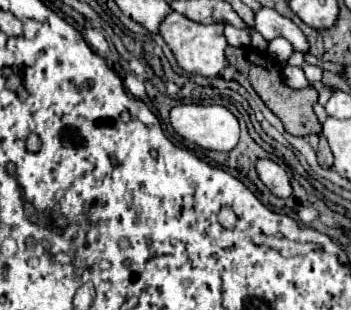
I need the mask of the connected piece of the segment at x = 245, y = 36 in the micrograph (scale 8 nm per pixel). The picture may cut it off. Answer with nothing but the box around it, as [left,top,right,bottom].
[224,25,250,47]

